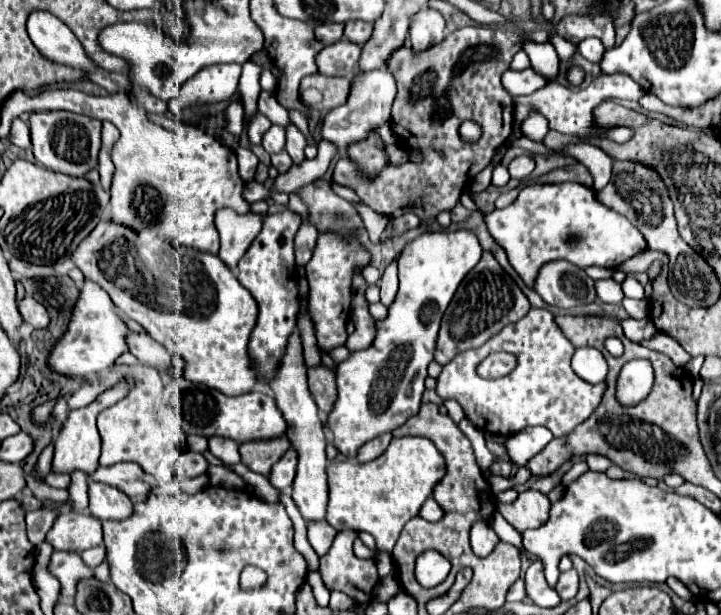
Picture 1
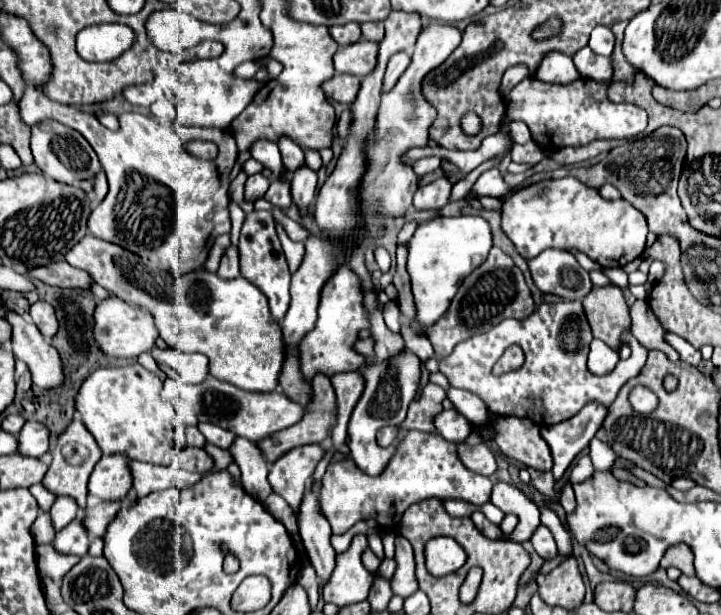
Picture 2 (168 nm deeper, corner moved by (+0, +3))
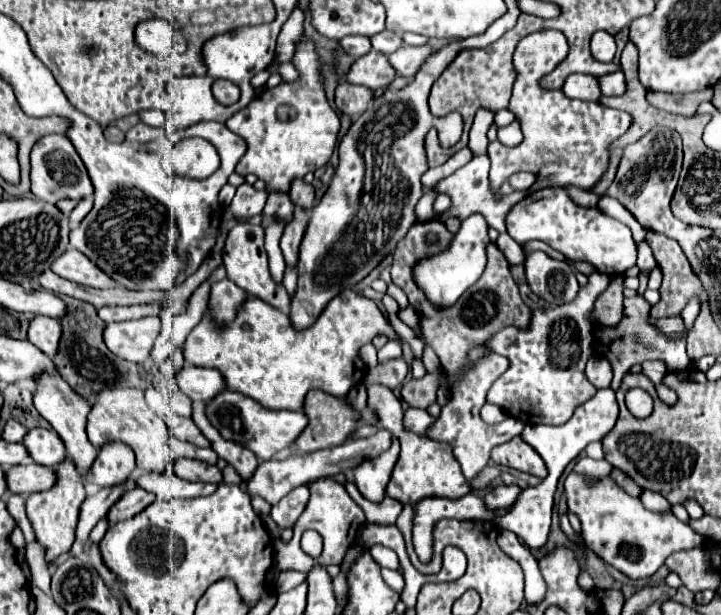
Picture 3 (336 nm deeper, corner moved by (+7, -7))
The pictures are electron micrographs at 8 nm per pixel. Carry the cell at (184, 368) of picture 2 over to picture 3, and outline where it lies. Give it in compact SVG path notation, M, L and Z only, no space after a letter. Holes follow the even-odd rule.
M185 365L175 379L179 389L193 401L207 401L225 387L223 375L219 371L195 365Z

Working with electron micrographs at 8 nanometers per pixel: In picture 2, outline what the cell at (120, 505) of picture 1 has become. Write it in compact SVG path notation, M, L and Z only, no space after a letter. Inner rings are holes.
M116 453L114 457L102 455L98 465L94 467L88 483L90 495L96 495L104 501L120 501L126 497L126 493L132 489L132 477L128 459L122 457L122 453Z

